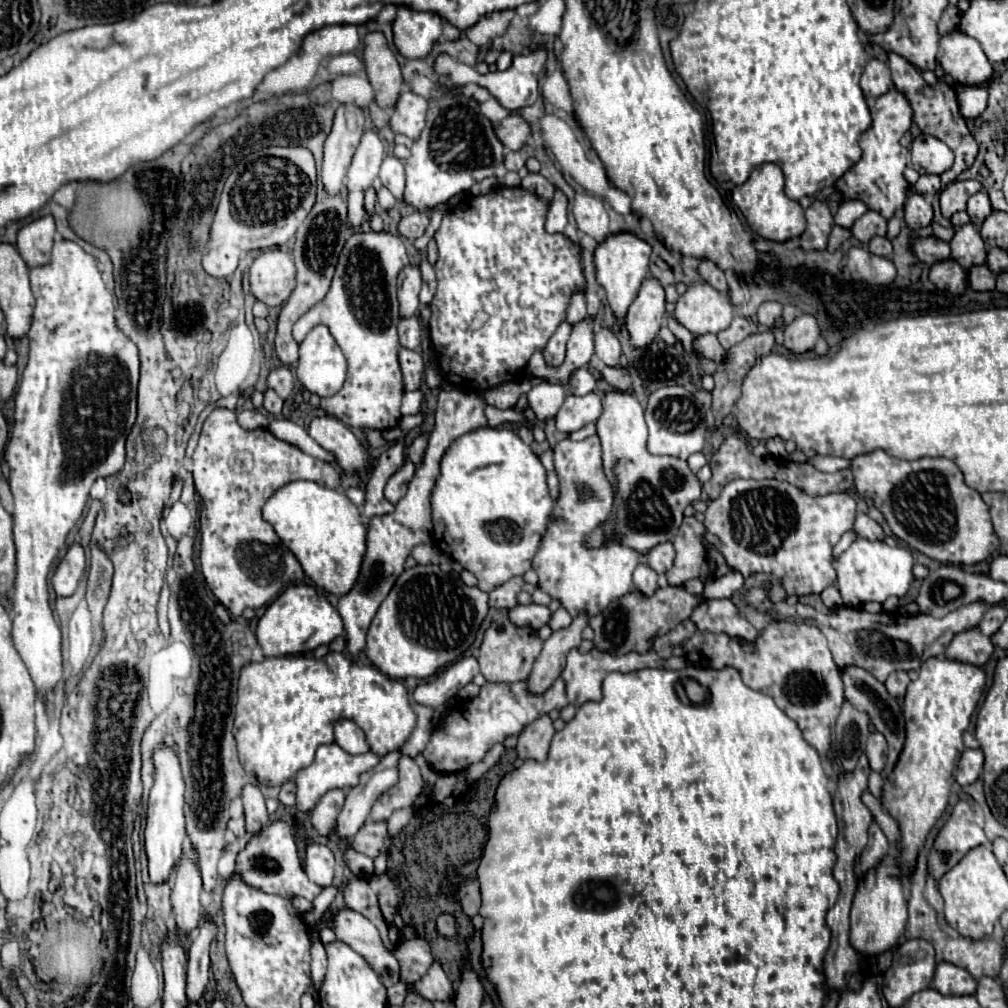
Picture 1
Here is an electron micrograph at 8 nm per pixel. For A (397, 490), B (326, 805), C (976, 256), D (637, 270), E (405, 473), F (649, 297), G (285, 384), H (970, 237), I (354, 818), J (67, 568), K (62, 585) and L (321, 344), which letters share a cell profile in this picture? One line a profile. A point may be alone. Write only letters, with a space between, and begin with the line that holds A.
A E
B
C H
D
F
G
I
J K
L

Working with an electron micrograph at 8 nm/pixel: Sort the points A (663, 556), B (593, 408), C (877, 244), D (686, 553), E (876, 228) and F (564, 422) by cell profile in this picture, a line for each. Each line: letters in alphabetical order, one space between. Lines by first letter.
A
B F
C
D
E

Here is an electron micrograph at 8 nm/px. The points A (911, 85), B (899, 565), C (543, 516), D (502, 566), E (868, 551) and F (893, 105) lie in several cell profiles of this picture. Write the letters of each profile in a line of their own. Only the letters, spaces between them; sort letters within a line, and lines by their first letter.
A
B E
C D
F

